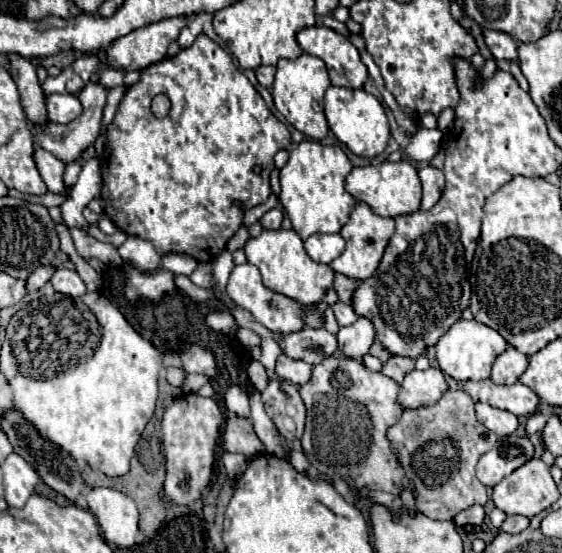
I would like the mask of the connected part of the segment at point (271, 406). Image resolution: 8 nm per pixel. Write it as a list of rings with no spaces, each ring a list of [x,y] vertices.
[[[271,379],[267,389],[261,393],[265,411],[275,423],[277,431],[287,439],[299,439],[305,427],[305,405],[299,391],[281,379]]]

